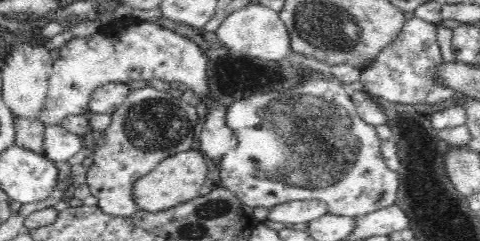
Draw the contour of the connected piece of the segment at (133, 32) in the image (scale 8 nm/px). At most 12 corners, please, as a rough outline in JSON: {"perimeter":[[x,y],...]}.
{"perimeter":[[134,16],[74,37],[39,120],[90,113],[95,88],[153,78],[207,96],[207,55]]}

